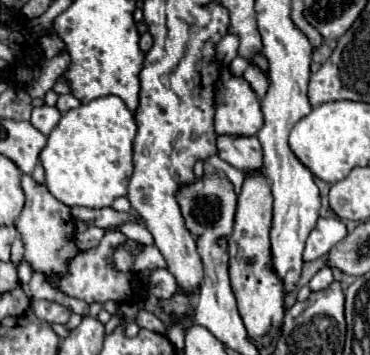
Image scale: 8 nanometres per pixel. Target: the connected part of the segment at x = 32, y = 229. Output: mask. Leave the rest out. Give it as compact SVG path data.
M22 174L20 178L20 188L24 190L26 204L24 210L16 222L16 228L24 240L26 252L24 260L32 264L34 272L44 272L44 274L64 274L66 272L66 262L78 254L78 248L74 244L74 216L72 208L56 200L44 184L38 184L32 176Z

